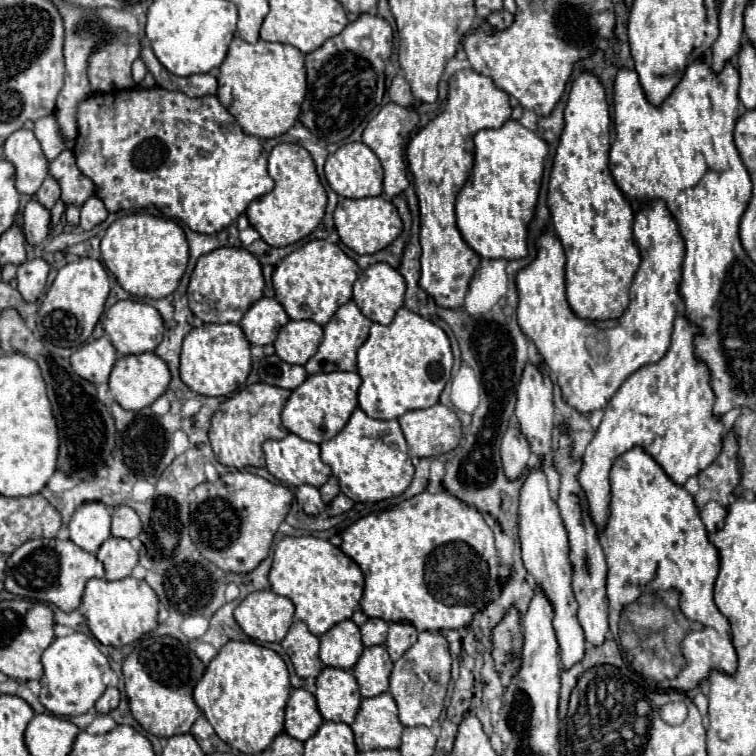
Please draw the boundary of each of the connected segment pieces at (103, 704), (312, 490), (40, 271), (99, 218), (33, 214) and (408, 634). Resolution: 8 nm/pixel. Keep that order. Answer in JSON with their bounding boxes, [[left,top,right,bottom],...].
[[95,687,119,713],[295,485,325,515],[17,259,49,303],[79,195,107,231],[23,199,51,245],[385,623,419,661]]

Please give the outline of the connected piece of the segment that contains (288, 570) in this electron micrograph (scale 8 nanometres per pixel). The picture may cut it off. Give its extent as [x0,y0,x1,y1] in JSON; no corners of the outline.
[269,537,363,635]

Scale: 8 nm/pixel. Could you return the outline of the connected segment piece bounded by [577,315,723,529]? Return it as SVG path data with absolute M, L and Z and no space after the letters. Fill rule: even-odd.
M679 315L667 355L659 363L635 371L603 409L601 425L581 457L581 471L577 473L577 481L587 497L589 515L597 529L603 529L609 519L609 471L615 459L625 451L641 447L677 485L683 485L717 459L723 441L723 425L721 419L713 415L715 395L709 385L709 369L693 357L695 335L697 329L685 321L685 315Z

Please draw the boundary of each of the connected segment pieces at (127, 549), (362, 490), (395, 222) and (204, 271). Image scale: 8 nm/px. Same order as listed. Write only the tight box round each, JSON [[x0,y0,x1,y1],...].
[[97,537,139,581],[321,409,413,503],[333,197,403,255],[187,247,263,323]]

